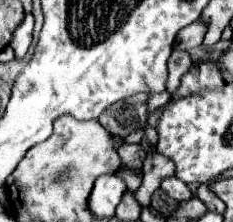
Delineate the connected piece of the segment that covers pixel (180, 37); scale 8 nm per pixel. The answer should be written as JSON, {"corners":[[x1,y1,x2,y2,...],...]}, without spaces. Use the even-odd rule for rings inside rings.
{"corners":[[197,20,195,24,189,24,187,28,183,28,183,30,177,34,175,48,179,48,179,50,191,50,191,48,199,46,199,44,203,42,205,30,207,30,207,24,205,24,203,20]]}

